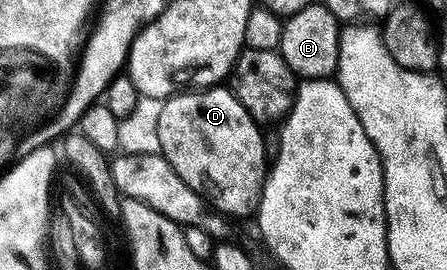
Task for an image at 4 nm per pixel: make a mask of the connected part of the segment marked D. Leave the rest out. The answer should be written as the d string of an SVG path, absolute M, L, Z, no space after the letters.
M207 86L201 90L179 91L163 103L158 119L161 155L196 194L210 206L230 218L253 217L258 211L262 187L266 184L268 163L265 158L263 129L244 110L242 103L226 86Z

